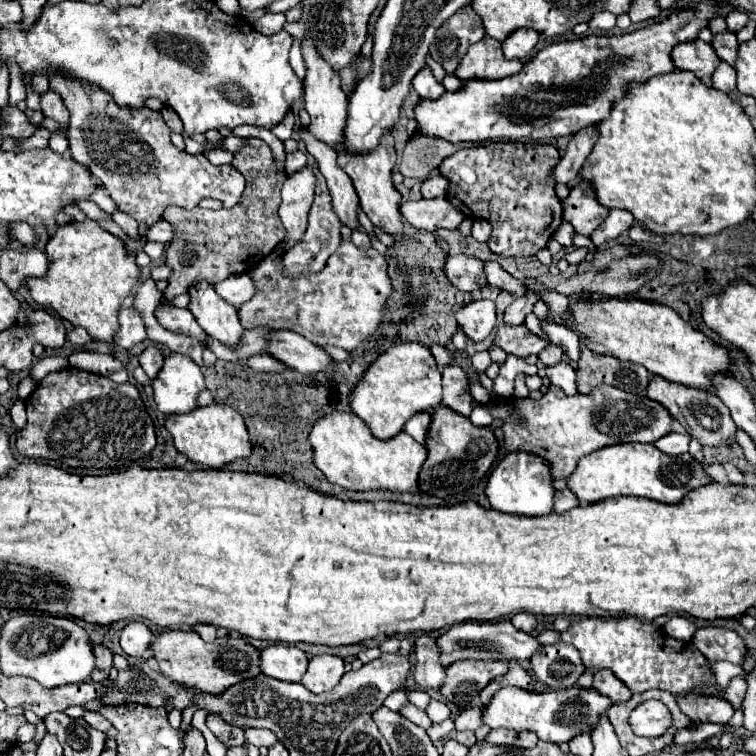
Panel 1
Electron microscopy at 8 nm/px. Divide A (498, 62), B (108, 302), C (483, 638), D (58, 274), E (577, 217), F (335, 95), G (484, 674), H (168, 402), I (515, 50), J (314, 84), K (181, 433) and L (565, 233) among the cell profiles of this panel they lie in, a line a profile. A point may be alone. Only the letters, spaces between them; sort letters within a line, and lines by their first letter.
A
B D
C
E
F J
G
H
I
K
L

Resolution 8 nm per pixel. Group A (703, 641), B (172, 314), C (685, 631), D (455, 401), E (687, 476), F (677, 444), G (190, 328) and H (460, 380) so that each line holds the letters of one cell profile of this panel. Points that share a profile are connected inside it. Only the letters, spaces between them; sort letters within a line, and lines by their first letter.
A
B G
C
D H
E
F

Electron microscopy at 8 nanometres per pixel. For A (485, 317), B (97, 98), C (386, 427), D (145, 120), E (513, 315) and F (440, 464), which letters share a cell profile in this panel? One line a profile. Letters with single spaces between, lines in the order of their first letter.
A
B D
C
E
F

